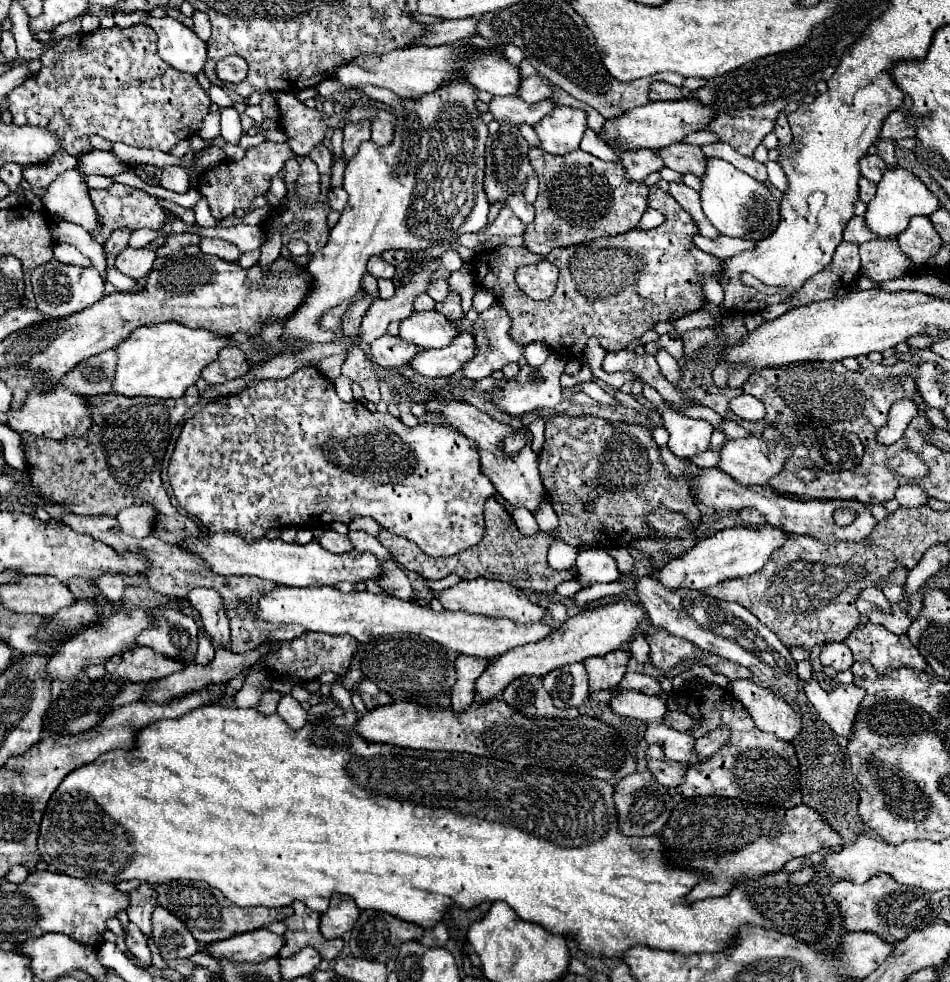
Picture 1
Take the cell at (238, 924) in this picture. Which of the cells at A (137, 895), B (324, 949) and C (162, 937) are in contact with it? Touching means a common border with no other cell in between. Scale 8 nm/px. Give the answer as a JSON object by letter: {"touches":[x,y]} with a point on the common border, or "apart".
{"A":{"touches":[156,893]},"B":{"touches":[290,915]},"C":{"touches":[182,922]}}

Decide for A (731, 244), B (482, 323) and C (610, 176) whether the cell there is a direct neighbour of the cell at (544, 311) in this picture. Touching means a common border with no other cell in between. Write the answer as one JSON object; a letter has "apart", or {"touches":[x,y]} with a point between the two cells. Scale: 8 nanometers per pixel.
{"A":{"touches":[703,250]},"B":{"touches":[511,323]},"C":{"touches":[596,238]}}

